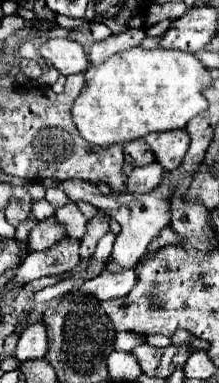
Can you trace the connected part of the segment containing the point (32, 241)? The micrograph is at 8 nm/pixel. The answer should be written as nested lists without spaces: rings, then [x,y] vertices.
[[[49,217],[45,221],[39,221],[31,229],[31,233],[27,237],[27,247],[29,247],[29,251],[49,249],[55,243],[59,243],[59,239],[63,239],[63,237],[67,237],[67,229],[55,217]]]

